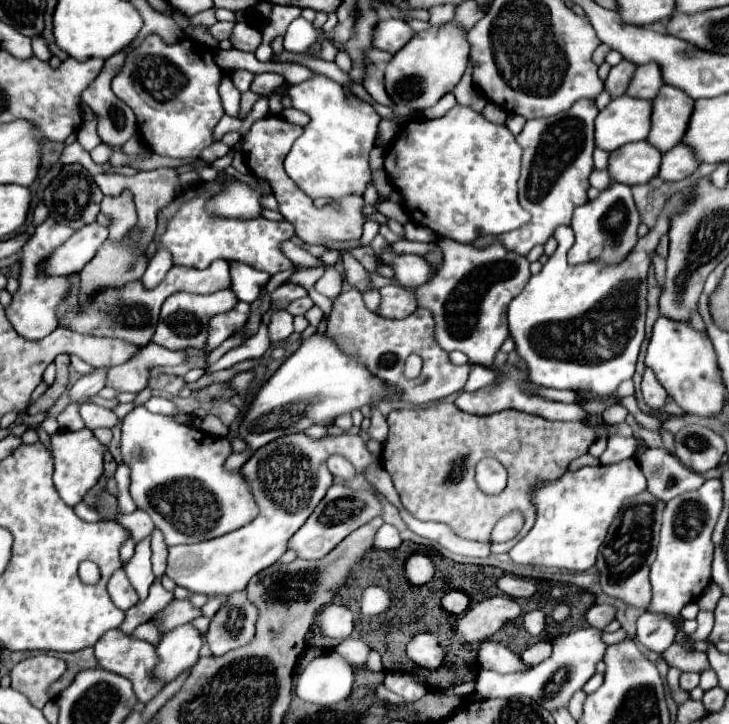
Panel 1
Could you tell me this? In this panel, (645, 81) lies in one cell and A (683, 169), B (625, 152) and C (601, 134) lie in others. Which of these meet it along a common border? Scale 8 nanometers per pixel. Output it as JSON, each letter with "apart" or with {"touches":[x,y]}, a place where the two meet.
{"A":"apart","B":"apart","C":{"touches":[636,98]}}

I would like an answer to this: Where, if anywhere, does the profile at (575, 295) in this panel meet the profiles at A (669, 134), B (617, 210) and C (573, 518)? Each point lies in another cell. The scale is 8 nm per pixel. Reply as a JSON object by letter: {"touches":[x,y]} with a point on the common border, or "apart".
{"A":"apart","B":{"touches":[593,261]},"C":"apart"}

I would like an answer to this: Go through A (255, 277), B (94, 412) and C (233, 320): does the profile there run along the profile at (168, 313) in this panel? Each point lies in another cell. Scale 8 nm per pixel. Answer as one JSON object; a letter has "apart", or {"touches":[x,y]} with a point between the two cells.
{"A":{"touches":[234,293]},"B":"apart","C":{"touches":[214,316]}}

